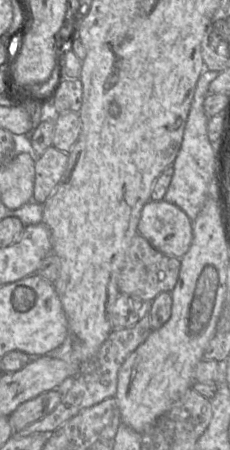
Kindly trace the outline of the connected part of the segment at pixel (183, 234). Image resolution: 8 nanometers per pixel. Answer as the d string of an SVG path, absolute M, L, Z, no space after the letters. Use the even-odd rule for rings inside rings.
M151 199L144 205L137 230L158 251L176 258L187 253L193 239L192 220L166 200Z

